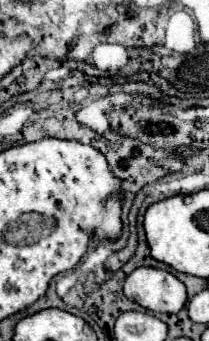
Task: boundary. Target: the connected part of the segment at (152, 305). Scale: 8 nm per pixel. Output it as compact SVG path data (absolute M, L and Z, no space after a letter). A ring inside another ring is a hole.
M154 267L134 269L124 283L124 295L154 313L178 313L186 301L186 285L170 271Z

